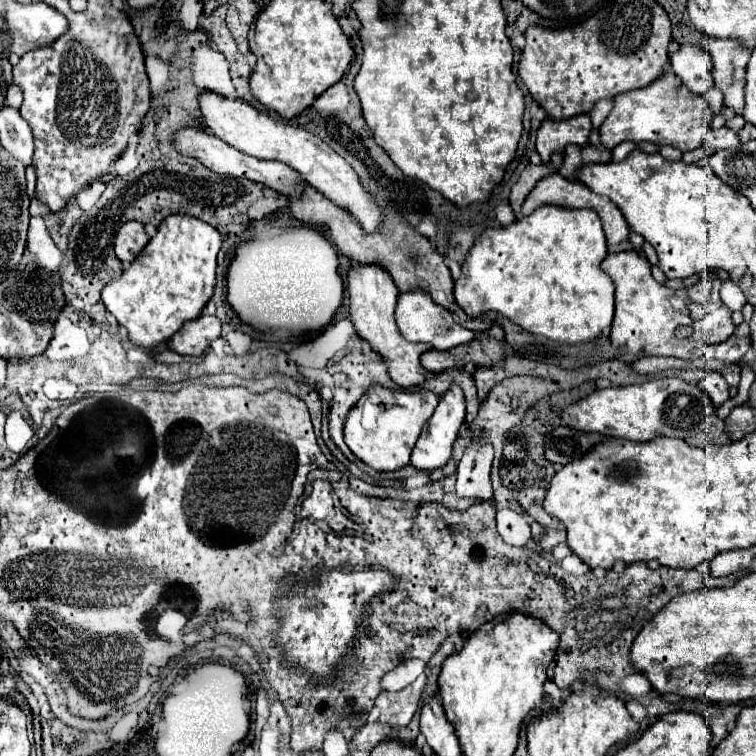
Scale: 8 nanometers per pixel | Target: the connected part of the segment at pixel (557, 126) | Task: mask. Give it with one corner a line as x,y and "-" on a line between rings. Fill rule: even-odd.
575,115
567,121
545,119
537,133
537,153
543,163
549,163
553,153
563,153
567,145
585,147
589,143
591,121
589,115

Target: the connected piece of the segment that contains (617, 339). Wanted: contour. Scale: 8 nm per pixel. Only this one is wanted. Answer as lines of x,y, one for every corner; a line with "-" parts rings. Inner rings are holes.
627,251
627,253
613,253
609,255
603,263
601,263
601,269
611,277
611,281
615,283
615,319
613,319
613,325
611,325
611,345
615,347
625,347
627,351
623,351
623,361
627,365
633,363
633,359
639,359
641,357
653,357
653,355
661,355
661,357
679,357
679,359
699,359
703,357
703,347
707,345
715,345
719,343
723,337
729,337
735,327
733,327
733,321
731,321
731,311
721,303
719,295
711,295
711,293
717,293
717,283
721,281
715,281
711,279
711,287
709,287
709,293
703,289
699,289
699,281
687,289
669,289
661,283
657,283
651,275
651,265
645,257
637,255
637,251
-
689,303
703,303
703,305
709,305
709,313
705,315
705,319
701,321
693,321
691,319
691,311
689,311
-
679,325
693,325
693,335
687,337
687,339
677,339
673,335
673,331
679,327

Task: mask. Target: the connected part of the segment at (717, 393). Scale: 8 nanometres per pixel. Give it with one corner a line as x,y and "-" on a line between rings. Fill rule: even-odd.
709,371
705,379
699,381
699,387
709,393
709,397
713,399
713,407
719,409
727,399
729,399
729,385
725,381
725,377
717,371

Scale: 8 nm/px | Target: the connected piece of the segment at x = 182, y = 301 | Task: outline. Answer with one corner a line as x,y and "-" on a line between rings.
171,215
167,217
157,235
149,241
151,237
145,231
145,225
139,221
127,221
121,225
117,237
115,237
115,255
121,261
135,261
131,263
131,267
127,271
123,271
123,275
115,281
111,281
103,293
103,305
105,309
119,321
119,325
123,325
129,333
131,343
145,347
145,349
155,349
161,343
167,343
187,321
193,321
201,315
203,307
207,305
207,301
213,295
215,289
215,269
217,269
217,253
221,247
221,235
215,227
207,225
205,221
199,221
195,217
189,215

